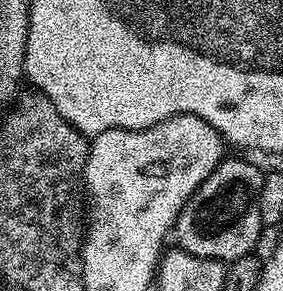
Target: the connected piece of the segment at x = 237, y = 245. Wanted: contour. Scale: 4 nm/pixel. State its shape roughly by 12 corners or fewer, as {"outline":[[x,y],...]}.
{"outline":[[244,158],[197,185],[174,227],[179,249],[225,264],[262,233],[264,176]]}

